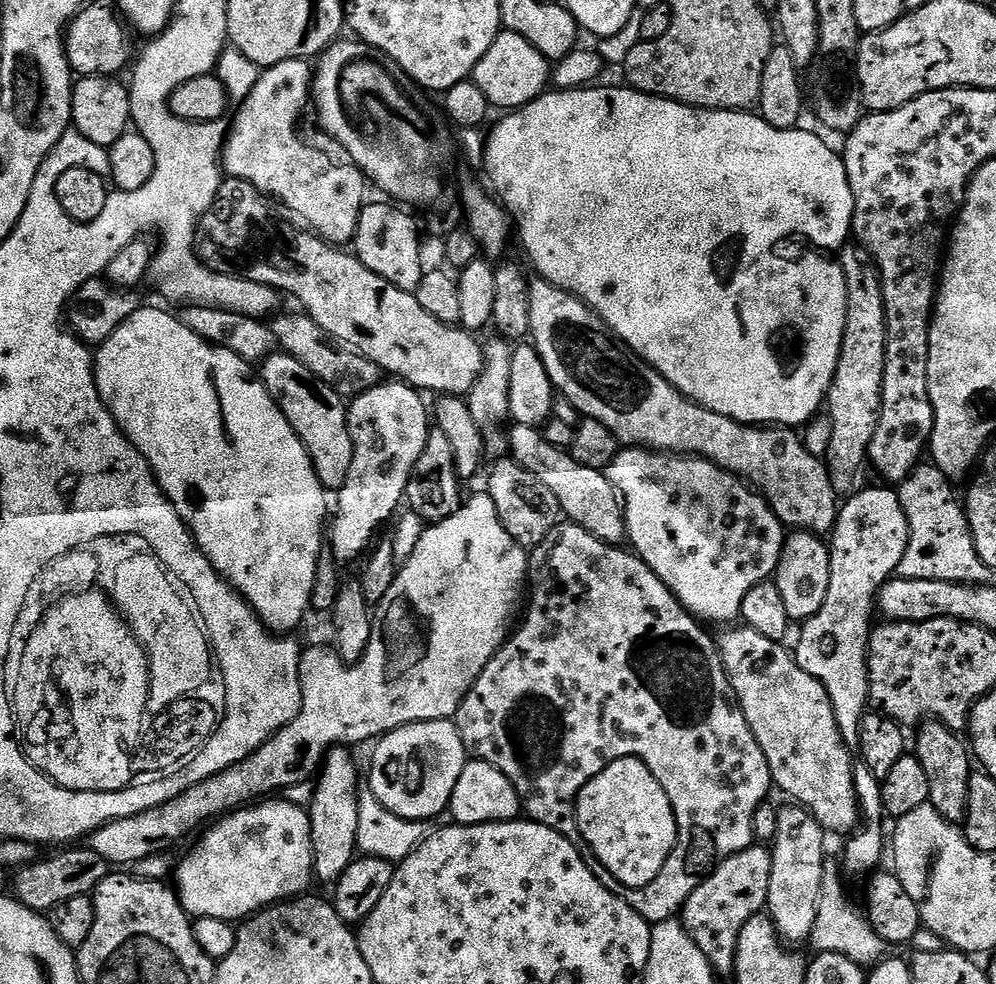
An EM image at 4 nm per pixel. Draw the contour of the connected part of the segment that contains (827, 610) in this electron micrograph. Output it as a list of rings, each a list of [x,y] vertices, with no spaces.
[[[891,487],[864,488],[853,491],[848,500],[839,505],[836,527],[830,533],[830,590],[826,590],[826,602],[822,610],[799,625],[800,641],[794,647],[798,666],[806,670],[824,687],[838,722],[838,730],[845,744],[856,746],[860,743],[860,723],[870,704],[868,694],[868,637],[872,635],[874,607],[880,594],[880,587],[896,576],[896,567],[902,562],[908,545],[908,519],[900,505],[900,497]]]

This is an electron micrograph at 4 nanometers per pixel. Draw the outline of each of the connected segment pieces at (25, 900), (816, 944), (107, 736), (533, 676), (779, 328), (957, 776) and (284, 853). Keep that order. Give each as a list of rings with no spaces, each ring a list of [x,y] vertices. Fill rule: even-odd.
[[[68,846],[63,850],[56,850],[53,856],[38,858],[32,864],[25,864],[23,868],[15,869],[10,880],[11,895],[22,906],[32,912],[47,914],[58,902],[67,902],[69,898],[92,896],[97,886],[110,874],[110,866],[102,854],[94,854],[86,846]]]
[[[832,854],[825,855],[823,860],[823,874],[822,874],[822,886],[819,890],[819,902],[818,902],[818,914],[815,915],[814,930],[812,931],[812,939],[810,946],[815,949],[815,953],[838,953],[842,954],[846,958],[850,958],[852,962],[863,968],[873,968],[881,964],[886,960],[892,952],[892,946],[885,942],[882,937],[877,934],[868,923],[867,917],[860,913],[858,914],[853,906],[848,902],[846,898],[846,892],[842,884],[842,866],[839,859],[832,857]]]
[[[82,596],[80,600],[70,600],[60,608],[56,608],[48,620],[37,632],[36,637],[28,648],[24,657],[24,671],[18,674],[16,687],[16,703],[14,715],[18,725],[19,735],[22,737],[23,747],[28,753],[28,761],[41,772],[50,772],[50,778],[55,784],[62,785],[75,792],[92,792],[95,788],[120,788],[133,783],[134,775],[131,772],[131,760],[141,746],[142,737],[146,731],[144,716],[148,712],[148,691],[150,690],[150,674],[148,673],[148,654],[144,647],[136,641],[136,635],[125,632],[118,619],[117,607],[110,600],[102,600],[100,596]]]
[[[571,522],[557,523],[542,543],[531,549],[528,557],[528,593],[524,621],[522,616],[518,627],[496,651],[494,658],[490,658],[472,689],[465,694],[460,709],[456,711],[454,723],[460,731],[465,748],[475,759],[485,760],[490,766],[502,770],[506,778],[510,778],[514,790],[518,790],[523,815],[535,824],[546,826],[573,842],[581,839],[579,826],[576,824],[576,797],[596,775],[601,774],[614,761],[627,756],[640,759],[649,767],[650,773],[654,774],[654,778],[666,790],[670,806],[673,807],[677,822],[677,842],[662,866],[661,873],[649,885],[640,889],[623,888],[611,878],[605,879],[604,885],[606,890],[618,893],[640,917],[653,925],[673,919],[683,909],[690,894],[694,894],[694,890],[720,863],[730,859],[736,852],[753,847],[752,819],[760,805],[769,799],[768,791],[773,791],[774,785],[766,754],[762,754],[762,746],[758,746],[758,738],[754,738],[754,730],[750,730],[750,722],[746,722],[746,714],[742,714],[740,703],[736,701],[714,636],[707,632],[709,629],[702,626],[701,621],[680,605],[680,600],[662,582],[662,578],[658,578],[658,574],[654,574],[654,570],[646,566],[644,560],[631,551],[628,553],[624,550],[623,547],[594,538],[594,534]]]
[[[589,86],[589,87],[587,87],[587,88],[570,88],[570,89],[567,89],[567,90],[548,90],[548,91],[545,91],[545,93],[544,93],[544,95],[543,95],[543,96],[540,96],[540,97],[539,97],[539,98],[537,98],[537,100],[535,100],[535,101],[534,101],[534,102],[530,102],[530,103],[529,103],[529,104],[528,104],[528,105],[527,105],[527,106],[525,106],[525,108],[518,108],[518,109],[515,109],[515,110],[512,110],[512,111],[509,111],[509,112],[508,112],[508,113],[507,113],[507,114],[504,114],[504,115],[501,115],[501,116],[504,116],[504,117],[502,117],[502,118],[501,118],[501,120],[500,120],[500,121],[498,121],[498,122],[497,122],[497,124],[496,124],[496,125],[494,125],[494,126],[493,126],[493,128],[492,128],[492,133],[491,133],[491,132],[490,132],[490,131],[489,131],[489,132],[488,132],[488,133],[487,133],[487,136],[486,136],[486,143],[485,143],[485,146],[484,146],[484,158],[483,158],[483,161],[482,161],[482,167],[484,167],[484,168],[485,168],[485,170],[486,170],[486,171],[488,171],[488,180],[489,180],[489,182],[490,182],[490,183],[492,183],[492,184],[493,184],[493,186],[494,186],[494,187],[496,187],[496,192],[497,192],[497,193],[496,193],[496,192],[495,192],[495,195],[496,195],[496,196],[497,196],[497,197],[498,197],[498,200],[499,200],[499,203],[500,203],[500,204],[501,204],[501,205],[503,205],[503,207],[504,207],[504,208],[505,208],[505,209],[506,209],[506,211],[507,211],[507,213],[508,213],[508,215],[509,215],[509,217],[510,217],[510,220],[511,220],[511,223],[512,223],[512,224],[513,224],[513,225],[514,225],[514,228],[515,228],[515,231],[516,231],[516,228],[517,228],[517,230],[518,230],[518,231],[520,231],[520,240],[521,240],[521,242],[522,242],[522,243],[524,243],[524,248],[525,248],[525,250],[526,250],[526,251],[528,251],[528,256],[529,256],[529,258],[530,258],[530,259],[532,259],[532,264],[533,264],[533,266],[534,266],[534,267],[536,267],[536,273],[535,273],[535,275],[536,275],[536,276],[537,276],[537,277],[539,277],[539,279],[542,279],[542,280],[549,280],[549,281],[550,281],[550,283],[552,283],[552,284],[553,284],[553,285],[554,285],[554,286],[558,286],[558,287],[559,287],[559,288],[561,288],[561,290],[562,290],[562,291],[563,291],[563,292],[569,292],[569,293],[570,293],[570,294],[571,294],[571,295],[572,295],[572,296],[577,296],[577,298],[578,298],[578,299],[579,299],[579,300],[581,300],[581,301],[582,301],[582,303],[583,303],[583,304],[586,304],[586,305],[588,305],[588,307],[590,307],[590,308],[593,308],[593,310],[595,310],[595,312],[597,312],[597,314],[599,314],[599,316],[600,316],[600,317],[601,317],[601,318],[602,318],[602,319],[604,319],[604,321],[606,321],[606,323],[608,323],[608,327],[609,327],[609,328],[611,328],[611,329],[612,329],[612,335],[613,335],[613,336],[615,336],[615,337],[616,337],[616,339],[618,339],[618,340],[625,340],[625,342],[626,342],[626,343],[627,343],[627,344],[628,344],[628,349],[629,349],[629,350],[631,350],[631,351],[632,351],[632,352],[636,352],[636,353],[637,353],[637,354],[638,354],[638,355],[639,355],[639,356],[641,356],[641,358],[642,358],[642,359],[644,359],[644,360],[645,360],[645,362],[647,362],[647,363],[648,363],[648,364],[649,364],[649,366],[651,366],[651,367],[652,367],[652,369],[653,369],[653,370],[655,370],[655,372],[657,372],[657,373],[658,373],[658,374],[662,374],[662,378],[666,378],[666,382],[670,382],[670,383],[671,383],[671,384],[673,384],[673,386],[675,386],[675,388],[677,388],[677,389],[678,389],[678,390],[679,390],[679,392],[680,392],[680,393],[681,393],[681,394],[682,394],[682,395],[684,395],[684,396],[685,396],[685,398],[687,398],[687,399],[688,399],[688,400],[693,400],[693,401],[694,401],[694,402],[695,402],[695,403],[696,403],[696,404],[701,404],[701,406],[702,406],[702,407],[703,407],[703,408],[705,408],[705,409],[706,409],[706,410],[712,410],[712,411],[713,411],[713,412],[714,412],[714,414],[724,414],[724,415],[725,415],[725,416],[726,416],[726,418],[734,418],[734,419],[735,419],[735,420],[737,420],[737,421],[738,421],[738,423],[740,423],[740,424],[754,424],[754,425],[757,425],[757,426],[783,426],[783,427],[785,427],[785,428],[791,428],[791,429],[793,429],[793,430],[796,430],[796,429],[799,429],[799,428],[800,428],[800,427],[801,427],[801,426],[803,426],[803,425],[805,425],[805,424],[807,424],[807,423],[808,423],[808,421],[809,421],[809,420],[811,420],[811,419],[812,419],[812,417],[813,417],[813,416],[815,416],[815,415],[817,415],[817,413],[819,413],[819,412],[820,412],[820,411],[821,411],[821,409],[823,409],[823,408],[824,408],[824,407],[825,407],[825,404],[826,404],[826,401],[827,401],[827,398],[828,398],[828,391],[829,391],[829,390],[830,390],[830,386],[831,386],[831,385],[832,385],[832,383],[833,383],[833,382],[834,382],[834,374],[835,374],[835,373],[836,373],[836,371],[837,371],[837,370],[838,370],[838,358],[839,358],[839,357],[840,357],[840,351],[841,351],[841,350],[842,350],[842,338],[843,338],[843,337],[844,337],[844,331],[845,331],[845,330],[846,330],[846,278],[845,278],[845,277],[844,277],[844,275],[843,275],[843,274],[842,274],[842,266],[841,266],[841,265],[840,265],[840,262],[839,262],[839,259],[838,259],[838,253],[839,253],[839,251],[840,251],[840,249],[841,249],[841,248],[843,248],[843,247],[844,247],[844,245],[845,245],[845,244],[847,244],[847,243],[849,243],[849,240],[850,240],[850,233],[851,233],[851,230],[852,230],[852,215],[853,215],[853,214],[854,214],[854,194],[853,194],[853,193],[852,193],[852,191],[851,191],[851,190],[850,190],[850,182],[849,182],[849,181],[848,181],[848,179],[847,179],[847,178],[846,178],[846,166],[845,166],[845,165],[844,165],[844,158],[843,158],[843,155],[841,155],[841,153],[840,153],[840,152],[839,152],[839,151],[837,151],[837,149],[836,149],[836,152],[835,152],[835,150],[834,150],[834,149],[832,149],[832,148],[831,148],[831,146],[830,146],[830,145],[828,145],[828,144],[827,144],[827,142],[826,142],[826,141],[824,141],[824,140],[823,140],[823,138],[822,138],[822,137],[820,137],[820,136],[815,136],[815,134],[814,134],[814,133],[812,133],[812,132],[803,132],[803,130],[802,130],[802,129],[803,129],[803,127],[800,127],[800,126],[797,126],[797,127],[794,127],[794,128],[791,128],[791,129],[790,129],[790,130],[778,130],[778,129],[777,129],[777,128],[775,128],[775,127],[774,127],[774,126],[770,126],[770,125],[769,125],[769,124],[767,124],[767,122],[765,122],[765,121],[764,121],[764,120],[763,120],[763,118],[761,118],[761,117],[760,117],[760,116],[759,116],[759,115],[758,115],[758,114],[753,114],[753,113],[752,113],[752,112],[751,112],[751,111],[746,111],[746,112],[726,112],[726,111],[723,111],[723,110],[713,110],[713,109],[711,109],[711,108],[694,108],[694,107],[692,107],[692,105],[690,105],[690,104],[679,104],[679,102],[677,102],[677,100],[667,100],[667,99],[666,99],[666,97],[664,97],[664,96],[651,96],[651,95],[650,95],[650,94],[646,94],[646,93],[645,93],[645,92],[637,92],[637,91],[636,91],[636,89],[635,89],[635,88],[630,88],[630,87],[627,87],[627,86],[621,86],[621,88],[600,88],[600,87],[601,87],[601,86]]]
[[[938,720],[923,721],[918,731],[920,733],[916,736],[914,755],[922,762],[922,770],[926,770],[926,778],[930,782],[928,803],[934,806],[934,810],[938,810],[938,814],[942,814],[944,820],[959,825],[966,814],[968,783],[974,771],[969,745],[965,741],[963,744],[957,733]]]
[[[268,798],[251,806],[241,806],[227,816],[221,816],[203,833],[200,848],[196,848],[180,864],[176,872],[175,891],[189,917],[222,918],[243,921],[261,908],[287,902],[305,895],[308,883],[313,883],[310,818],[307,811],[284,798]]]

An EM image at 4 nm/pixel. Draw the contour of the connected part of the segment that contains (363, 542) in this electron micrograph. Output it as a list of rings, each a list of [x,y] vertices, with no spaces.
[[[387,382],[375,384],[361,396],[351,397],[347,405],[348,429],[354,446],[354,458],[350,462],[350,474],[346,482],[335,493],[334,511],[331,513],[330,527],[326,532],[327,547],[329,549],[332,547],[330,555],[340,566],[358,559],[360,555],[363,557],[373,547],[377,539],[376,531],[392,515],[393,517],[397,515],[396,507],[405,499],[412,471],[418,462],[418,454],[422,454],[430,431],[430,408],[429,405],[428,408],[424,405],[423,398],[425,397],[410,384],[388,383],[392,384],[387,384]]]

